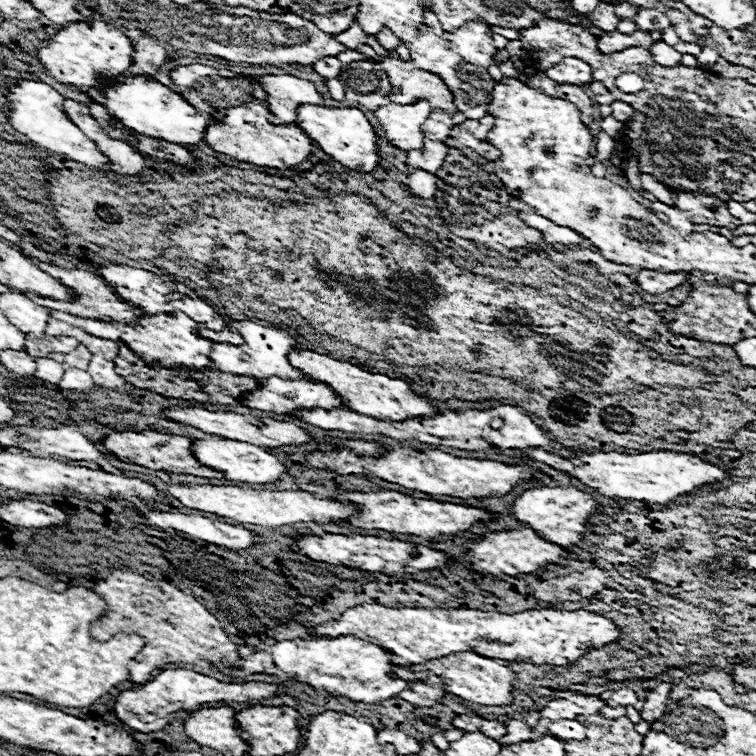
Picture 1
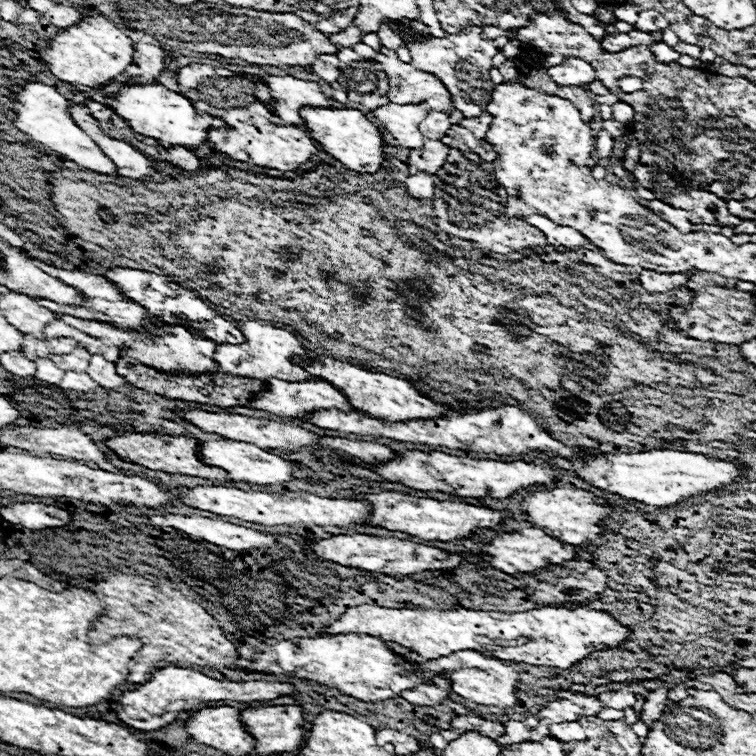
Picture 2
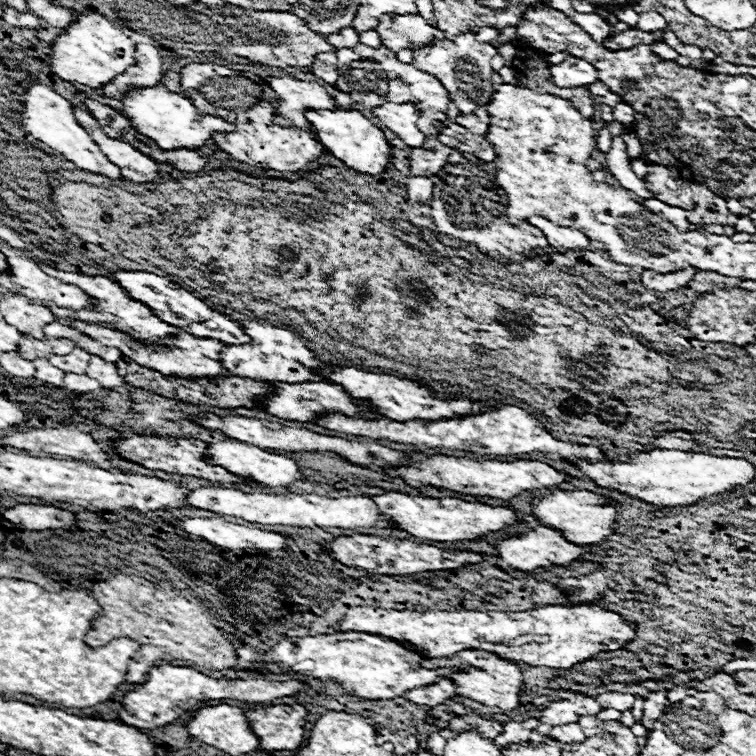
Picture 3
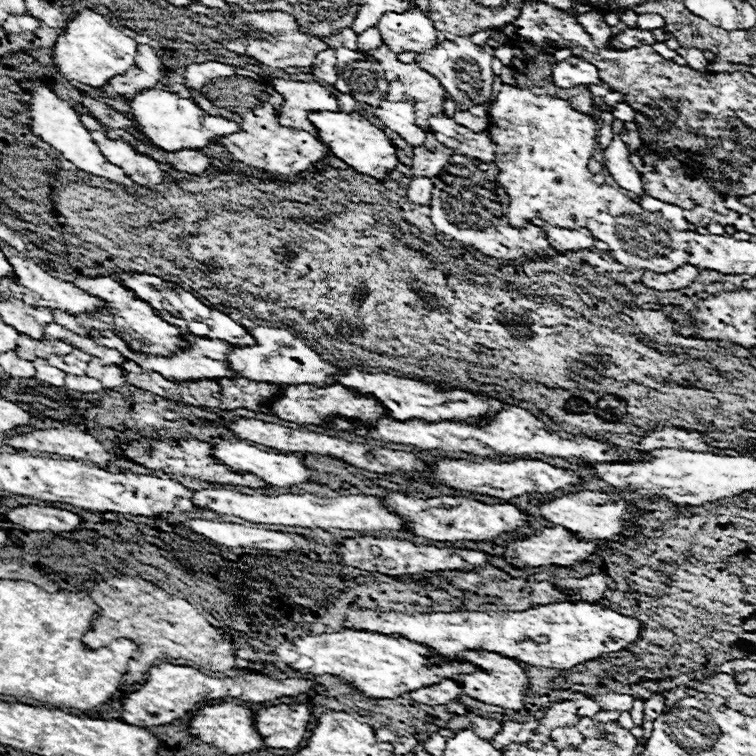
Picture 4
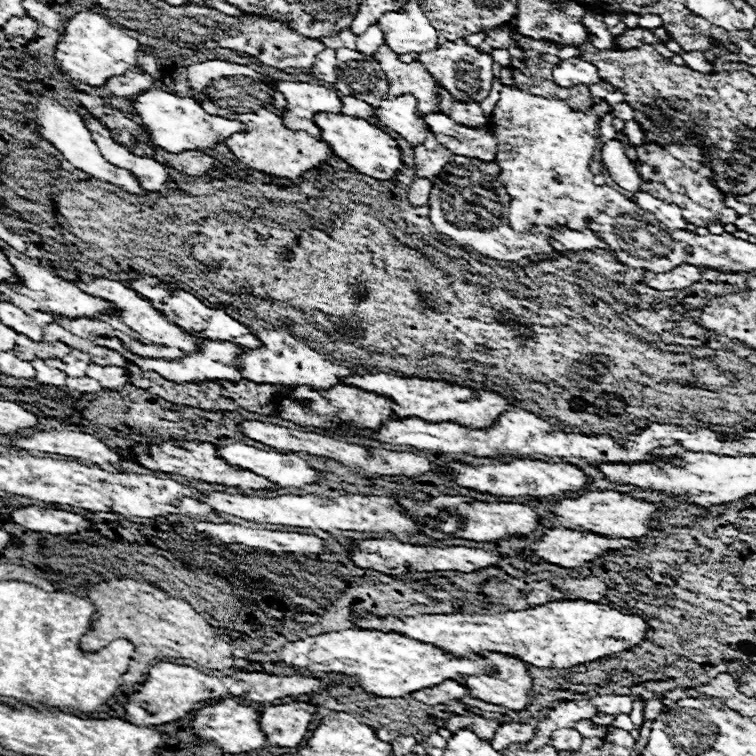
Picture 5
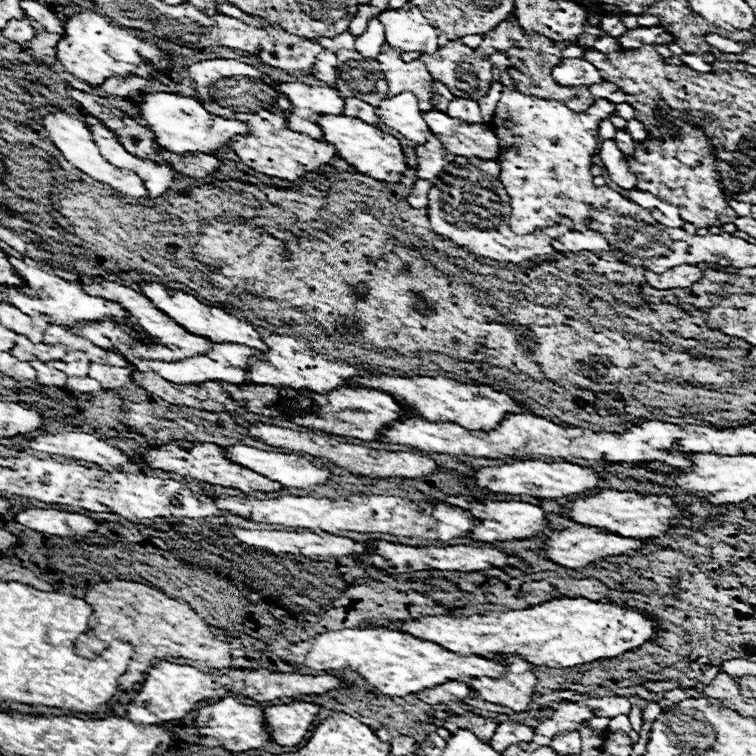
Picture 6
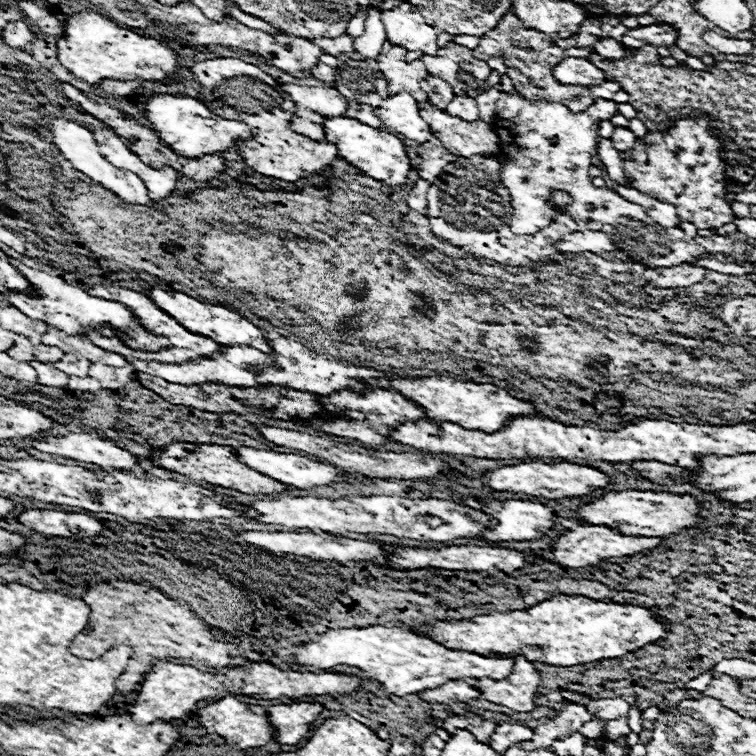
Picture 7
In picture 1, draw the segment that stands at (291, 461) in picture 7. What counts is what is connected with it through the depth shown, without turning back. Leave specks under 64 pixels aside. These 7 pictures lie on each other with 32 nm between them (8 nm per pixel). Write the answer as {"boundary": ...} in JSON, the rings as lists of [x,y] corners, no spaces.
{"boundary":[[[212,438],[212,440],[192,440],[192,454],[194,458],[212,470],[224,472],[228,480],[248,482],[248,484],[266,484],[278,480],[282,474],[286,474],[286,468],[278,462],[276,456],[268,454],[260,446],[238,442],[238,440],[226,440],[226,438]]]}

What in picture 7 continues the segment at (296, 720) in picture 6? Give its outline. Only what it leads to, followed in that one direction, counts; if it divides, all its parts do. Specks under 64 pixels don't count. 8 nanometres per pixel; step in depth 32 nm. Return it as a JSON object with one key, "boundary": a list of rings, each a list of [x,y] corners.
{"boundary":[[[292,702],[268,708],[268,718],[278,744],[298,744],[310,730],[314,718],[324,710],[322,704]]]}

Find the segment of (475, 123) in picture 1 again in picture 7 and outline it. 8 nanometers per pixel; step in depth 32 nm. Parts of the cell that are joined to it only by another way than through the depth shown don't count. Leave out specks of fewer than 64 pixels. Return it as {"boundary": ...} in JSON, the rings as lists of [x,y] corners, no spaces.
{"boundary":[[[454,96],[454,100],[448,104],[446,112],[452,114],[452,116],[462,118],[466,122],[480,120],[480,112],[478,112],[476,100],[474,98],[468,98],[468,96]]]}

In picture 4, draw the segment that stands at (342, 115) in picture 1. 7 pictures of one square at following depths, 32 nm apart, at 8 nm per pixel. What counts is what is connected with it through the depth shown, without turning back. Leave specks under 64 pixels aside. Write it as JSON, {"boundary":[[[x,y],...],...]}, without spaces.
{"boundary":[[[310,112],[308,120],[316,126],[318,138],[330,148],[330,152],[356,172],[384,180],[386,174],[396,168],[398,160],[394,144],[386,138],[386,134],[380,128],[370,124],[364,116],[346,112]]]}

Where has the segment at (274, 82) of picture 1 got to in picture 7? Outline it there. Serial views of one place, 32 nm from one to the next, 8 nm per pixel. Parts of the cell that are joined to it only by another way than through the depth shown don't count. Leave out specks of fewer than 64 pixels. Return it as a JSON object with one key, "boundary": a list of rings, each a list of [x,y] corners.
{"boundary":[[[280,84],[280,88],[290,94],[290,100],[296,104],[290,128],[308,138],[324,140],[324,130],[314,122],[314,118],[346,114],[346,98],[340,96],[336,88],[300,84]]]}

